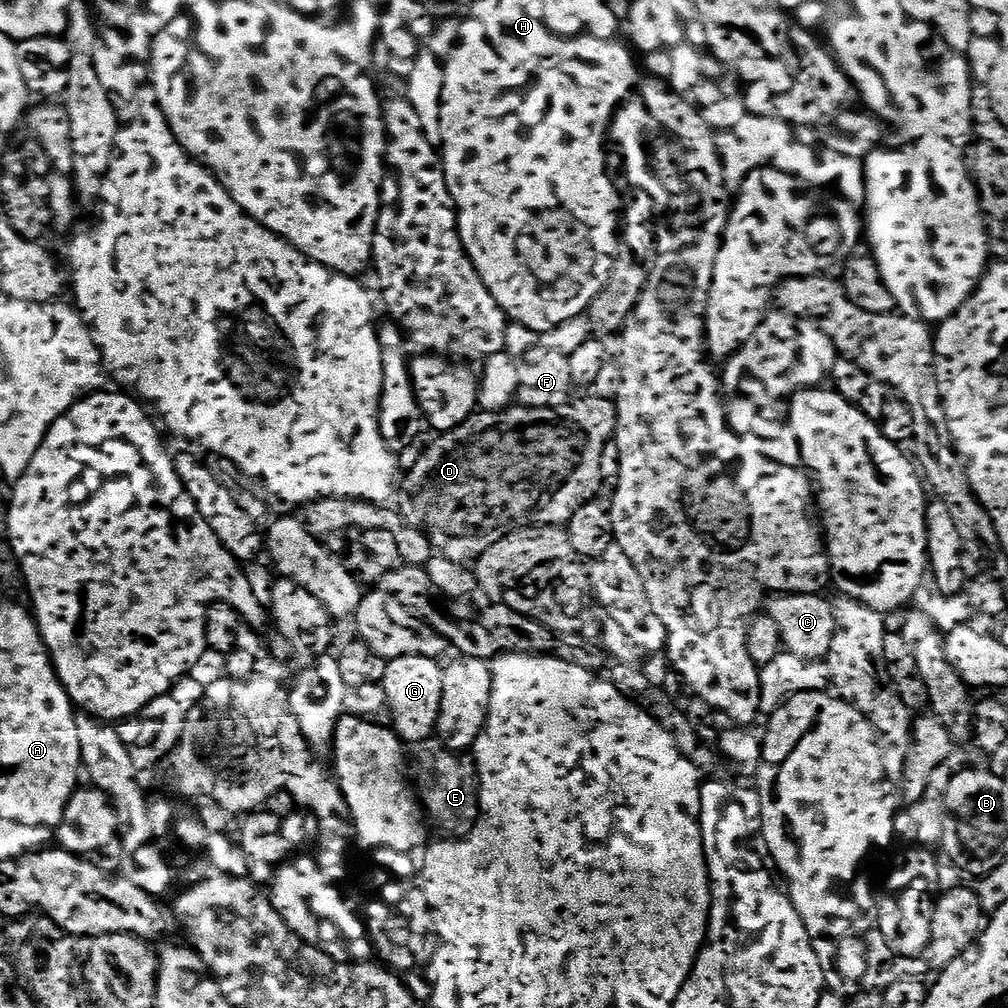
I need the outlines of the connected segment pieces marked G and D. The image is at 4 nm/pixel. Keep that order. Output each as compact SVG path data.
M403 656L388 661L383 687L388 699L391 727L405 745L433 739L442 706L442 678L444 668L440 660L421 656Z
M590 394L585 400L579 398L562 406L553 408L526 408L523 406L509 406L498 412L486 412L483 410L473 411L468 419L463 420L459 426L449 432L439 433L436 441L417 458L408 473L403 473L398 484L398 511L410 526L423 530L432 547L439 550L440 554L461 562L475 562L480 555L494 546L503 536L509 536L518 528L530 528L533 526L564 526L569 518L584 504L591 504L597 499L596 496L602 487L602 454L603 448L616 435L616 405L609 397L604 395Z

